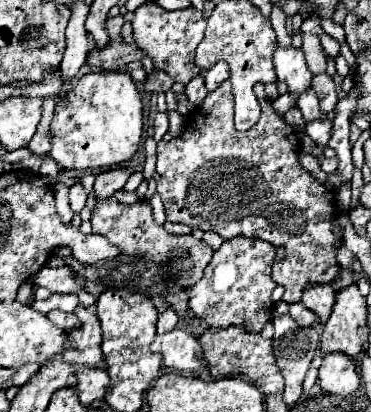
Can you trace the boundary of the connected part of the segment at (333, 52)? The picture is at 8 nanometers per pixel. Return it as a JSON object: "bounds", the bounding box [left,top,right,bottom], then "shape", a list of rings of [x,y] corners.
{"bounds":[319,32,339,58],"shape":[[[323,32],[323,36],[319,36],[319,38],[321,38],[321,46],[323,46],[323,50],[327,52],[327,56],[335,58],[335,56],[339,54],[339,42],[337,42],[335,38],[331,38],[329,34],[325,34],[325,32]]]}

